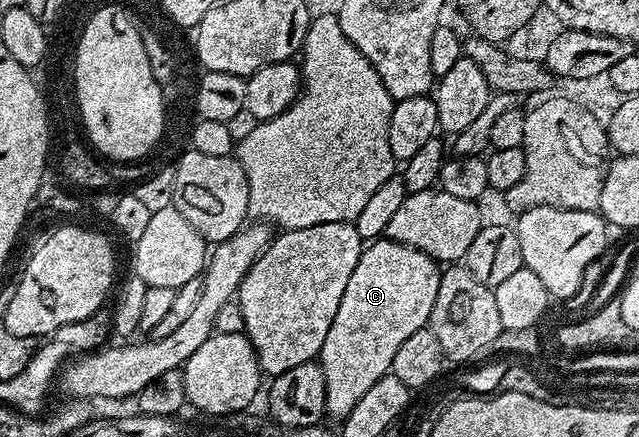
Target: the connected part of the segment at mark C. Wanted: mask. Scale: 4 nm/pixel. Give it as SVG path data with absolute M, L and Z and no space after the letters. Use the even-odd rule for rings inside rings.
M382 237L380 240L370 241L362 249L359 256L359 264L355 264L355 272L351 272L351 280L347 280L347 288L343 291L343 300L339 300L339 312L335 312L335 320L331 320L331 328L323 340L323 348L319 355L319 361L323 368L323 380L327 380L327 404L325 405L325 413L330 419L333 417L337 418L336 420L344 420L351 412L351 408L355 408L355 404L359 404L359 399L371 389L371 384L375 384L375 380L379 380L383 375L392 371L395 352L399 352L399 348L403 345L403 340L407 340L407 336L412 336L415 332L428 327L431 308L435 308L435 295L439 293L441 272L442 267L434 258L427 256L423 252L419 252L415 248L411 248L407 244L393 242L390 238Z

